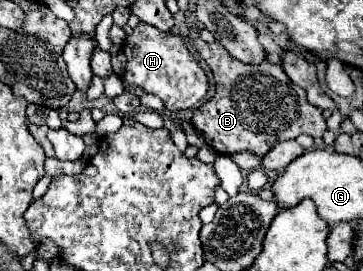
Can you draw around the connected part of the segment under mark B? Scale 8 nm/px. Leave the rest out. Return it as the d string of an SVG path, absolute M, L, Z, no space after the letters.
M193 24L187 36L189 44L207 62L215 80L215 94L193 112L191 124L217 154L251 152L263 158L275 142L309 134L321 138L327 130L321 110L307 102L305 90L293 84L279 64L243 64L227 54L221 44L207 44L199 38L199 26Z

